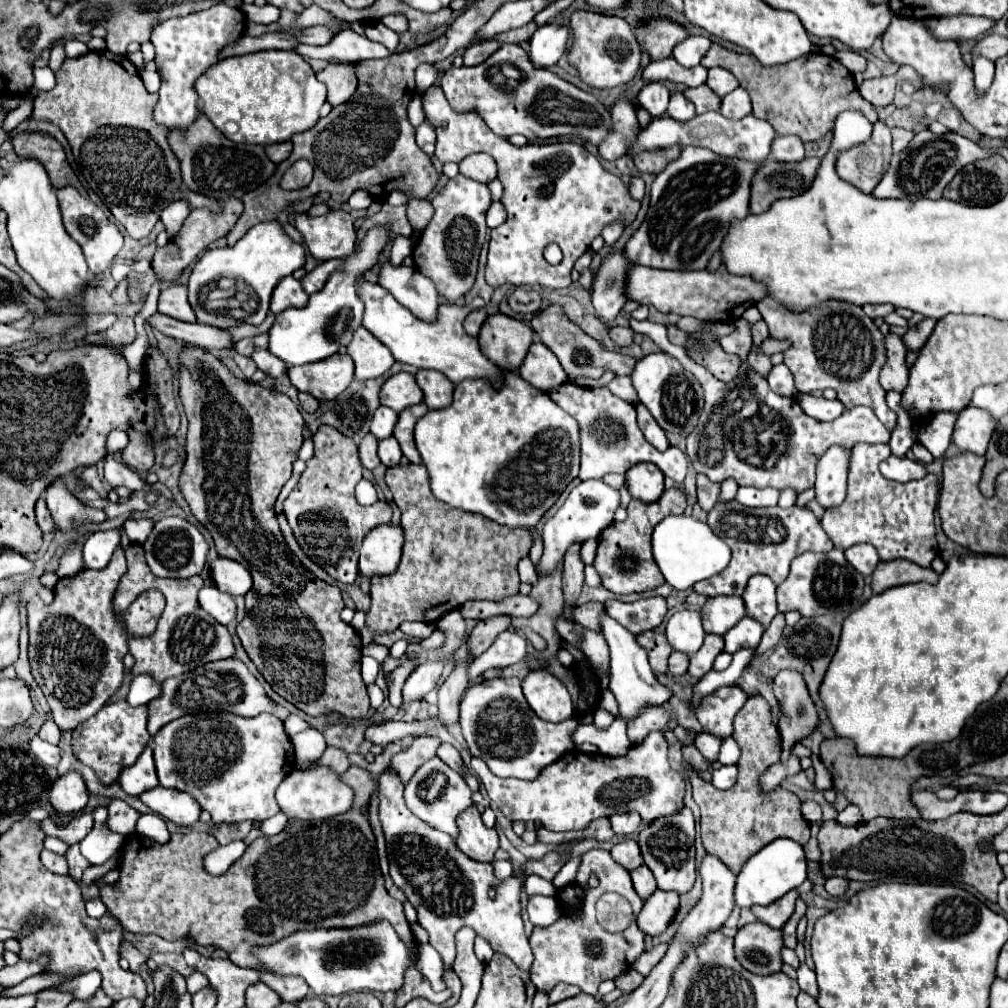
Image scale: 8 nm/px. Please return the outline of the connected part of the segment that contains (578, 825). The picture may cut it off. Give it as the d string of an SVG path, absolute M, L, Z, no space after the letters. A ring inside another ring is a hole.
M651 731L641 743L631 745L623 757L607 757L601 753L567 753L543 769L533 781L497 777L491 773L487 763L477 757L471 759L471 771L483 781L487 795L491 797L491 807L501 809L509 821L541 821L549 831L573 831L585 829L593 819L611 817L615 813L637 811L647 823L679 813L685 807L685 781L681 773L671 769L667 751L669 741L665 733ZM635 791L643 795L617 803L621 793Z

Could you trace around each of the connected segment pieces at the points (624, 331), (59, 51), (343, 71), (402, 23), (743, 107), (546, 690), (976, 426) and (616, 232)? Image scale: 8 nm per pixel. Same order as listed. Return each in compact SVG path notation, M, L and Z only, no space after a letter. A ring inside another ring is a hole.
M611 327L609 337L613 339L615 345L627 347L627 345L633 343L633 329L631 327Z
M55 43L55 45L51 47L51 61L49 61L49 67L52 71L57 71L57 69L63 65L63 59L65 59L63 43Z
M339 63L339 65L327 65L321 73L317 73L317 79L325 83L327 87L327 101L331 107L337 107L351 99L351 95L357 89L357 77L351 63Z
M385 15L381 21L383 21L383 25L387 25L389 29L393 29L397 33L407 31L407 19L403 15Z
M737 87L735 91L731 91L729 95L723 97L721 101L721 109L719 113L727 119L743 119L751 113L751 101L749 101L749 95Z
M545 669L531 671L523 679L521 687L527 703L539 715L539 719L551 723L561 723L565 719L571 719L573 715L571 695L567 687L549 671Z
M967 407L959 413L953 427L953 443L959 451L969 451L975 455L985 455L991 433L995 431L997 421L991 421L991 415L977 407Z
M609 225L609 227L601 233L601 237L605 239L607 245L615 245L615 241L621 237L621 233L623 233L623 227L621 227L621 225Z

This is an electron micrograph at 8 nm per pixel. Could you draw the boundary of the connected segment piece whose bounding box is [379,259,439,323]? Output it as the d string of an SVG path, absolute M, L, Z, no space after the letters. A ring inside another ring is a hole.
M391 259L381 263L379 285L385 287L403 307L421 321L437 321L439 295L431 279L415 273L411 267L395 267Z

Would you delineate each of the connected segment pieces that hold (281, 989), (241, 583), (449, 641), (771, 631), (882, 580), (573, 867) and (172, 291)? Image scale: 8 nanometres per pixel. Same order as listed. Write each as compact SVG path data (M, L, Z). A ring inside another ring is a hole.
M269 973L263 977L263 983L267 983L273 991L277 991L283 1001L297 1003L311 993L309 985L301 977L271 977Z
M223 557L211 563L211 577L219 591L229 593L233 597L245 595L253 585L251 573L241 563L233 559L223 559Z
M457 609L449 611L437 621L437 629L447 633L447 639L443 643L443 653L439 653L439 657L445 657L449 653L453 655L465 639L465 619L461 617L461 613Z
M779 613L779 615L771 621L771 625L765 629L763 639L761 639L761 645L757 647L757 651L755 651L755 657L753 657L753 659L761 657L765 651L773 649L773 647L779 643L779 637L781 637L783 629L785 629L785 615L783 615L783 613Z
M887 561L887 563L879 563L879 567L873 573L873 593L883 593L889 587L897 587L897 585L907 585L907 583L931 583L935 585L935 581L939 579L939 575L931 569L931 567L919 567L915 563L909 561Z
M575 857L573 861L567 861L563 867L561 867L561 871L555 875L555 879L553 879L553 883L555 883L555 887L557 889L561 889L561 887L565 887L565 885L569 885L569 883L573 883L575 881L575 873L577 873L577 865L579 865L579 857Z
M173 283L159 295L159 313L179 321L195 321L195 313L187 301L187 285Z

